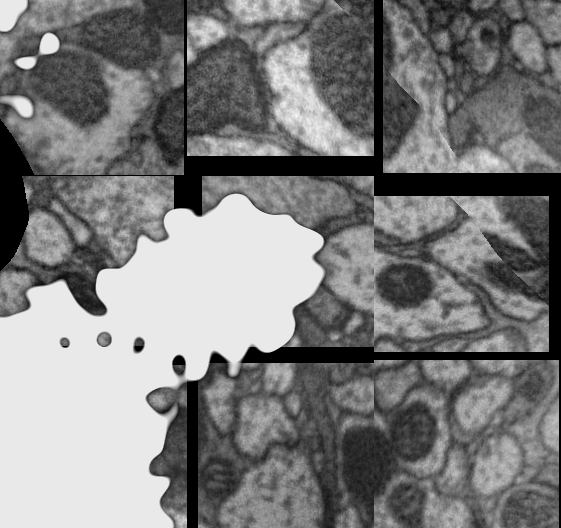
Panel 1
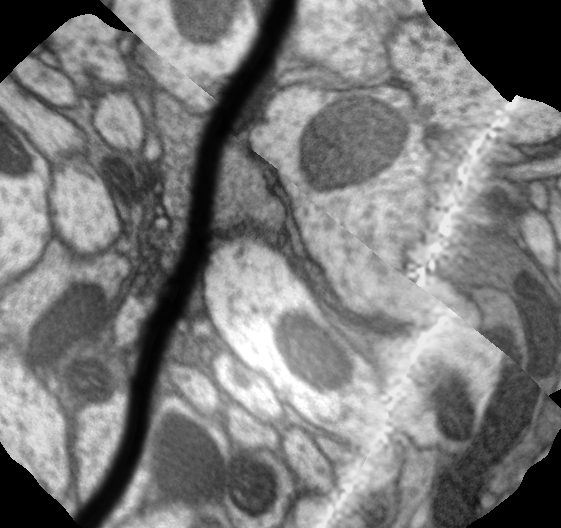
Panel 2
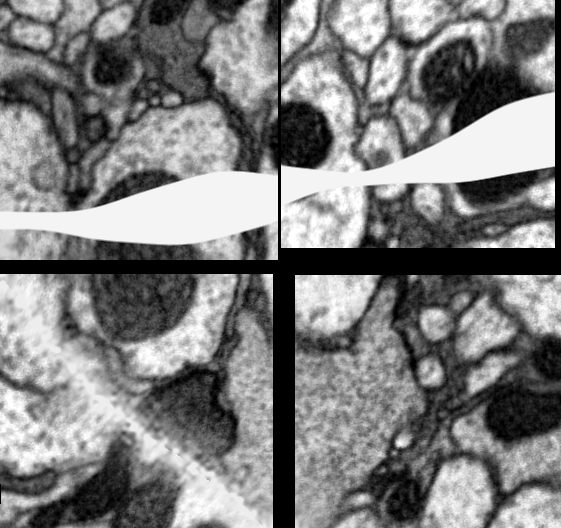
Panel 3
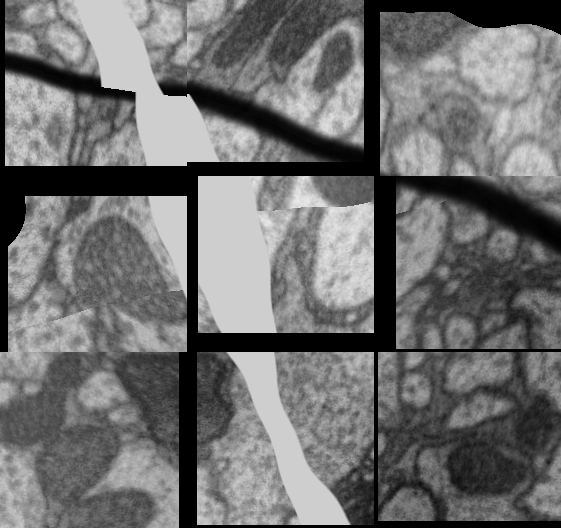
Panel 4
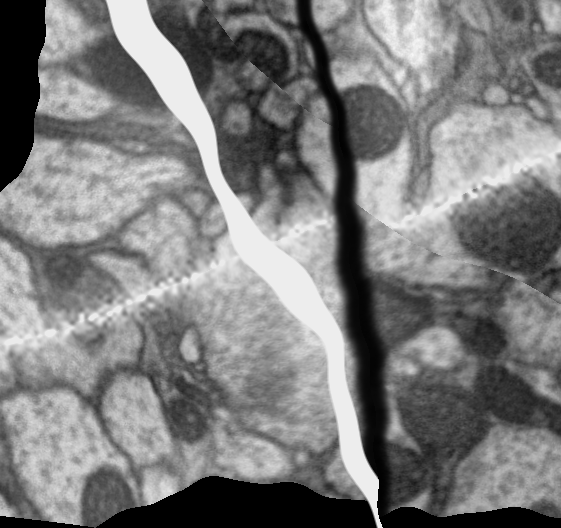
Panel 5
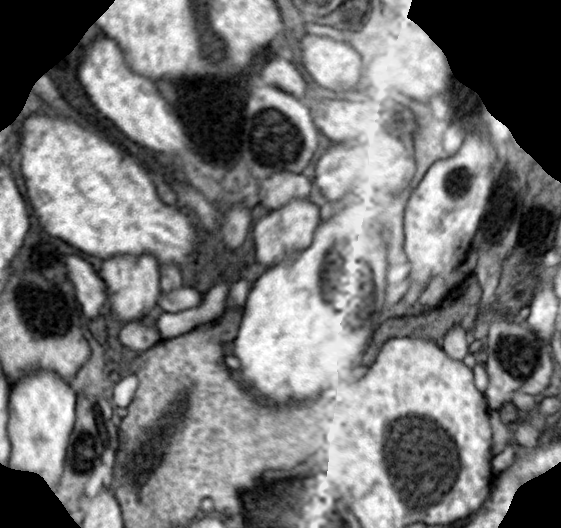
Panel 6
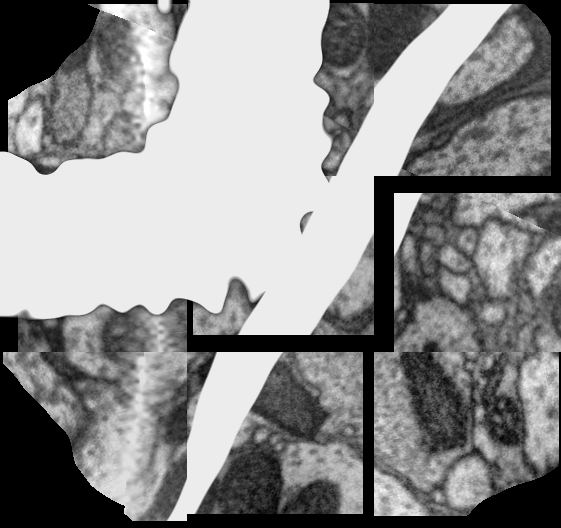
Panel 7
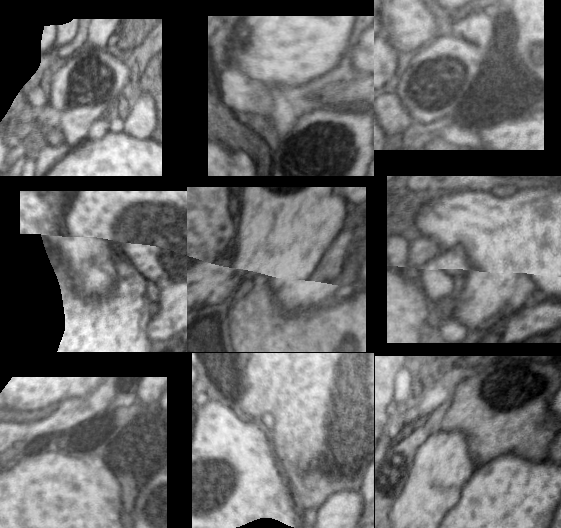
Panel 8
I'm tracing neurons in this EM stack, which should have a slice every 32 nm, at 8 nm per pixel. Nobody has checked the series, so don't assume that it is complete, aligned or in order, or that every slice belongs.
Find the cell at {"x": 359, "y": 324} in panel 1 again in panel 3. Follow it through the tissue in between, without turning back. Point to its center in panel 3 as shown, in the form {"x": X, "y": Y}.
{"x": 378, "y": 230}

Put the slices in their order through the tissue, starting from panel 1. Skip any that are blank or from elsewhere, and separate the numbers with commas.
1, 2, 3, 4, 5, 6, 7, 8

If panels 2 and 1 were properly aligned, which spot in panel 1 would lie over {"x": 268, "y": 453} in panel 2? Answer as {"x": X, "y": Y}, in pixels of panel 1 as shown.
{"x": 413, "y": 386}

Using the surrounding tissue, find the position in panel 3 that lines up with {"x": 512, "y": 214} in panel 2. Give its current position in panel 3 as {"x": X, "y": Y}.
{"x": 110, "y": 52}

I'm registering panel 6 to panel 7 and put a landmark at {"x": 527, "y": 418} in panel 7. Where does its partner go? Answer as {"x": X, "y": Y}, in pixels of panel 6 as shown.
{"x": 63, "y": 447}

